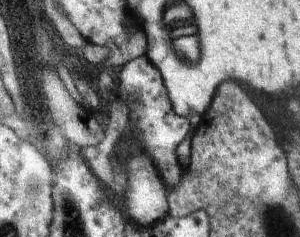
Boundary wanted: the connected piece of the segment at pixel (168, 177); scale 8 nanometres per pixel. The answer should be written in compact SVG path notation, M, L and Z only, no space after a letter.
M145 55L126 62L117 74L116 83L117 98L128 108L126 129L115 147L119 162L126 164L130 152L140 149L150 158L165 186L176 187L183 173L176 159L176 148L185 140L187 133L191 132L189 121L174 113L159 71Z

